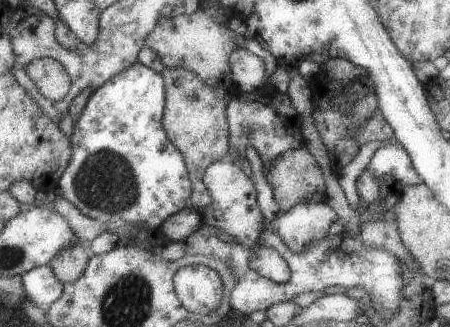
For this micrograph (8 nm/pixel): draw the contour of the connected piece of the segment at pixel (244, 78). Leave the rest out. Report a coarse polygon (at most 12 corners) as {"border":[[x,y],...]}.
{"border":[[245,48],[229,57],[232,81],[245,93],[261,87],[265,65]]}

